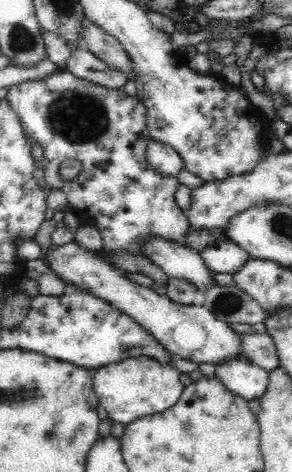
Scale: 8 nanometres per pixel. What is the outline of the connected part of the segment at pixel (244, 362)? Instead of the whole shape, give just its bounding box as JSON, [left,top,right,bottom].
[216,355,269,403]

